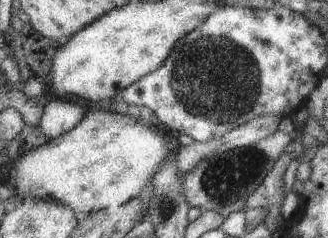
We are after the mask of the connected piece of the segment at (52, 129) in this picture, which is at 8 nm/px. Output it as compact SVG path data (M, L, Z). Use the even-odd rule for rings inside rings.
M57 98L44 106L44 113L38 125L48 140L54 139L75 128L75 125L85 118L90 109L91 107L81 107L79 104Z

